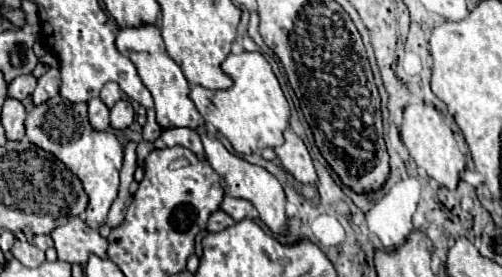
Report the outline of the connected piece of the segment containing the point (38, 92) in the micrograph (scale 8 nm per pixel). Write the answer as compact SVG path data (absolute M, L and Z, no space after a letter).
M51 67L43 77L39 77L37 81L37 89L33 91L33 103L41 105L45 101L49 101L51 97L59 95L59 83L61 83L61 75L57 67Z

